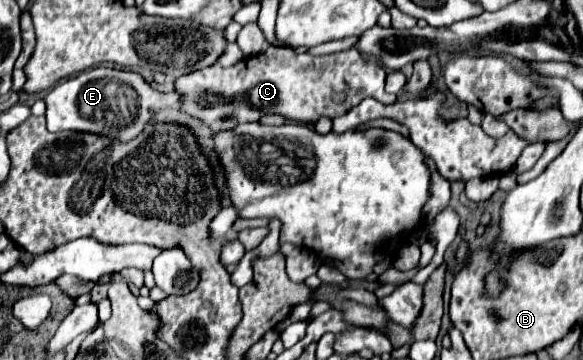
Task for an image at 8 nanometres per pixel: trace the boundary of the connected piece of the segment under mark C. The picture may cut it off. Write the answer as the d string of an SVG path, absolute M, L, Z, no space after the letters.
M270 46L266 54L244 58L230 68L214 64L202 72L180 76L174 84L182 92L182 110L208 126L226 116L232 116L236 122L256 122L264 114L280 114L298 124L316 124L324 116L336 118L346 114L364 98L394 104L396 96L384 92L384 80L384 68L356 48L312 56L294 48Z

